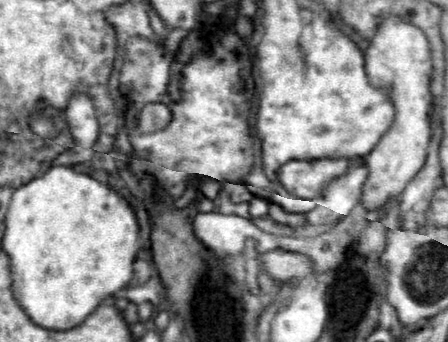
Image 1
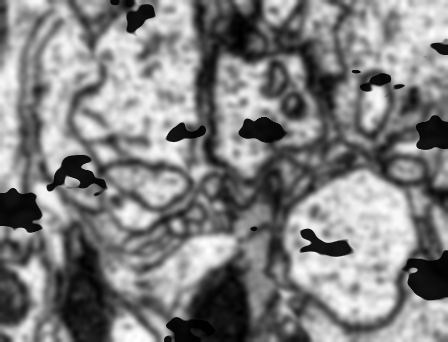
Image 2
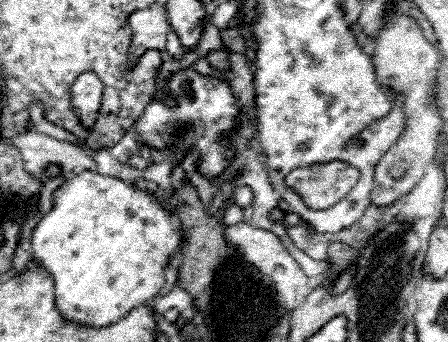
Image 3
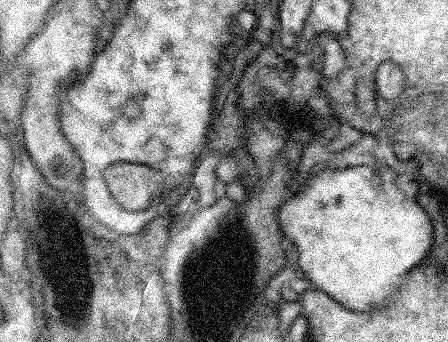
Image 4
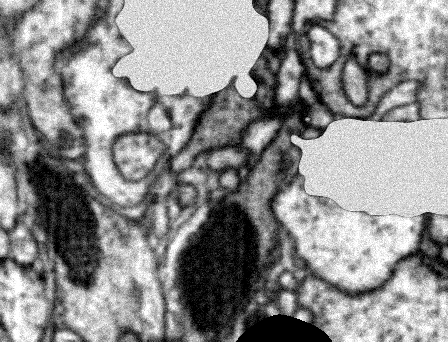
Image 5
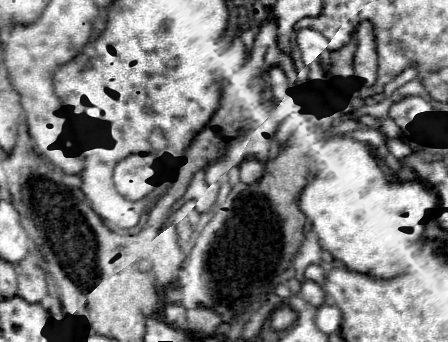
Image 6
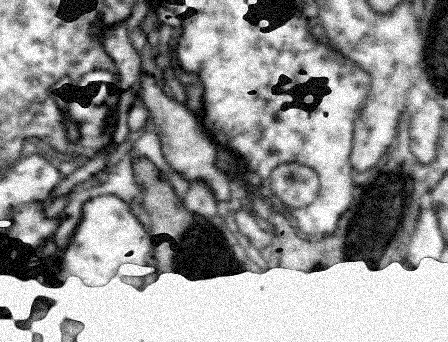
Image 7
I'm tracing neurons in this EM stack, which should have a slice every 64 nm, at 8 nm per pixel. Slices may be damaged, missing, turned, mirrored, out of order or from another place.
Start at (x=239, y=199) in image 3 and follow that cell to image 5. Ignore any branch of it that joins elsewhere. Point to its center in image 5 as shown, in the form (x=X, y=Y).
(x=229, y=159)

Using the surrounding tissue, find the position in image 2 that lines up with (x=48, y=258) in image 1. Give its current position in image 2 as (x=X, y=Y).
(x=374, y=257)

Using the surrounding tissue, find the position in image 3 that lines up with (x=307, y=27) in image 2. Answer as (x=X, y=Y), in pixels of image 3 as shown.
(x=158, y=34)

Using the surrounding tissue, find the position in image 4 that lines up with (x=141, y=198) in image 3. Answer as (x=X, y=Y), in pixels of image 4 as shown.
(x=328, y=183)

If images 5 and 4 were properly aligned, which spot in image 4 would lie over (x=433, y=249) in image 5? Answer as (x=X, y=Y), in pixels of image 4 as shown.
(x=435, y=265)

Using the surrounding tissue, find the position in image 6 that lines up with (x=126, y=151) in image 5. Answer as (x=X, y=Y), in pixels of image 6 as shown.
(x=128, y=171)

